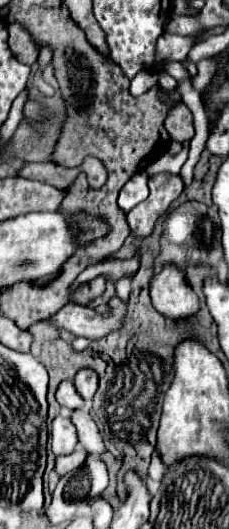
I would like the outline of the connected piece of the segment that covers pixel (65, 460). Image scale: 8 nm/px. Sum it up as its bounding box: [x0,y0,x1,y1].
[55,445,89,475]

